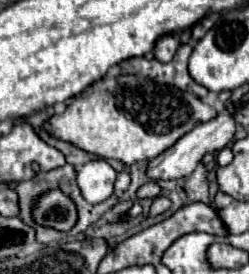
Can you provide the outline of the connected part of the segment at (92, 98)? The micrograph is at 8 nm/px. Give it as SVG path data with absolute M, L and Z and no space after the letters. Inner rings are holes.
M118 74L112 78L100 78L96 80L88 92L80 94L78 98L74 98L72 102L66 104L66 108L62 112L56 112L54 116L50 116L44 122L44 130L48 134L52 134L58 140L64 140L88 154L96 154L104 160L120 160L128 166L136 164L136 162L144 162L144 160L152 160L156 158L160 152L164 152L166 148L170 148L178 138L182 138L186 132L190 132L196 124L206 122L210 118L216 116L216 110L202 102L198 96L178 90L174 86L166 86L166 84L158 84L148 76L134 76L134 74Z

